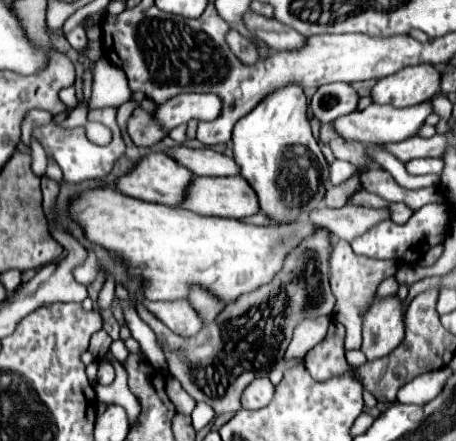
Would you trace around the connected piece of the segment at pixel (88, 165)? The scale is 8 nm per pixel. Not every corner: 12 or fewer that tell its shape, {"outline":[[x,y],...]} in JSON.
{"outline":[[116,109],[88,111],[112,131],[96,145],[84,127],[54,121],[34,137],[56,159],[68,183],[100,179],[124,155]]}

